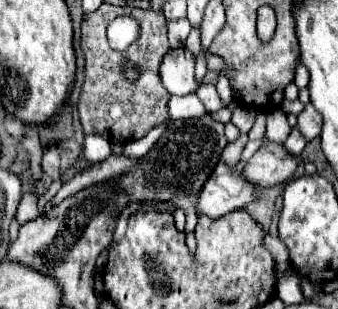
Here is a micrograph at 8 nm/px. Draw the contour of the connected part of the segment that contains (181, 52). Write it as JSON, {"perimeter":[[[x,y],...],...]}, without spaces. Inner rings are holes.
{"perimeter":[[[171,49],[161,63],[161,83],[171,95],[191,95],[199,89],[193,69],[195,55],[189,49]]]}

